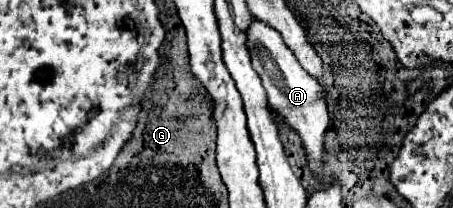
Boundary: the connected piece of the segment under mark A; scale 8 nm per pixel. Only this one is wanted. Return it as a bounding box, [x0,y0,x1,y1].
[247,18,329,184]

